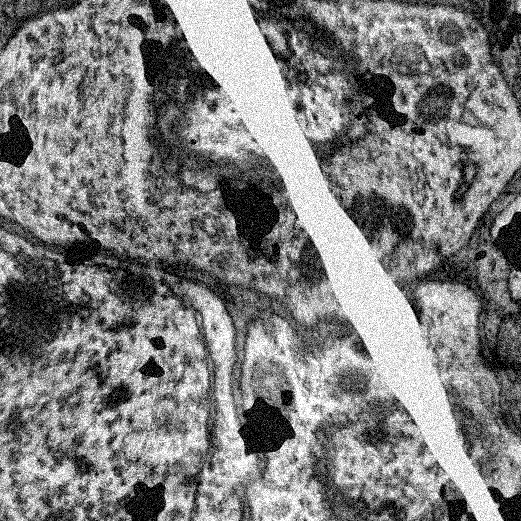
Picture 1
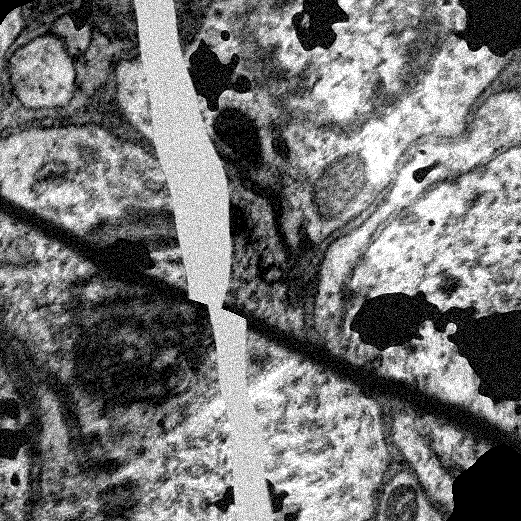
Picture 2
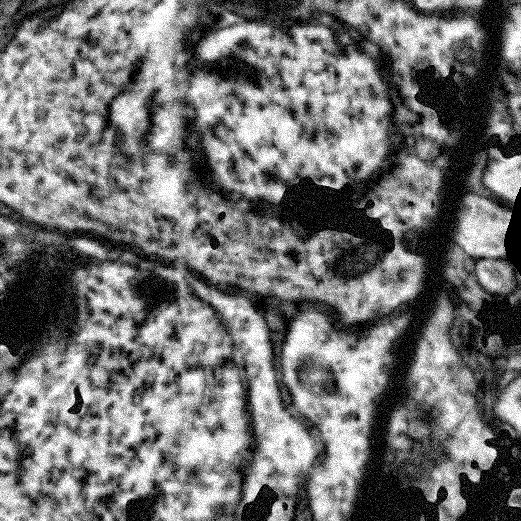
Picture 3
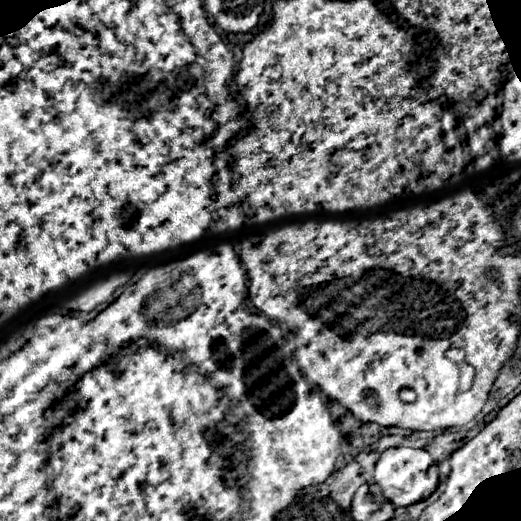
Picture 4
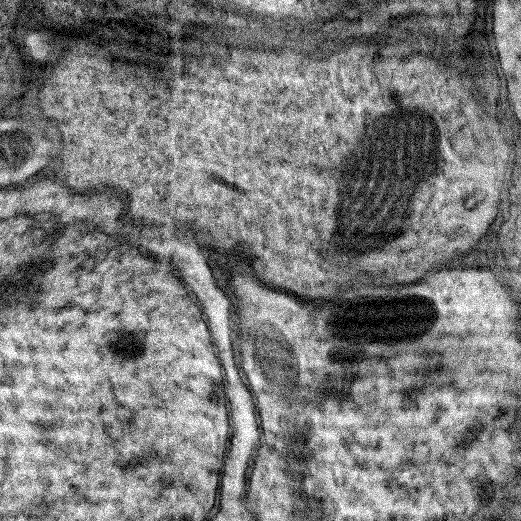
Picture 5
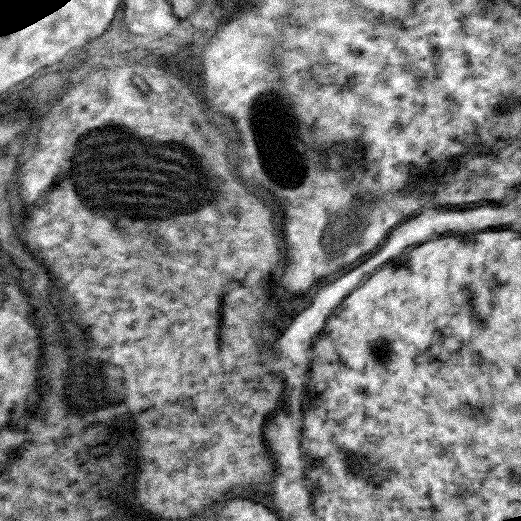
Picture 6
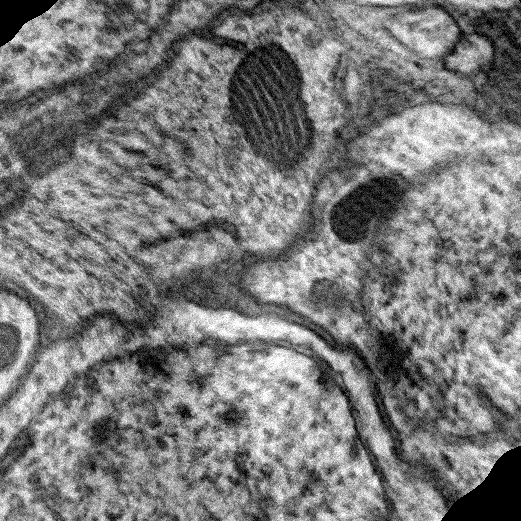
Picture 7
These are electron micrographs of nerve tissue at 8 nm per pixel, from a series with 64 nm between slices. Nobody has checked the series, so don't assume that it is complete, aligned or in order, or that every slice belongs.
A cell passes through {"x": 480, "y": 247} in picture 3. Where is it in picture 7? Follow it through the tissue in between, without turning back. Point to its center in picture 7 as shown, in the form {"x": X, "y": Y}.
{"x": 428, "y": 29}

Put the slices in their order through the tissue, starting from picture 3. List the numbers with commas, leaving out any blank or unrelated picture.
3, 1, 2, 4, 5, 6, 7

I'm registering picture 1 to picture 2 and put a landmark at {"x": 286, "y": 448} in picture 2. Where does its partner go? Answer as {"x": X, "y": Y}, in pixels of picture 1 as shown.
{"x": 79, "y": 129}

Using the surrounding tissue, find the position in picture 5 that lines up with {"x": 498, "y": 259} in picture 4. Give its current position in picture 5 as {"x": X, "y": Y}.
{"x": 386, "y": 51}

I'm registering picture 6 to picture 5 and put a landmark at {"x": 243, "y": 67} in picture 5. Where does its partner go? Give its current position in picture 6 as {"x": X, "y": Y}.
{"x": 90, "y": 344}

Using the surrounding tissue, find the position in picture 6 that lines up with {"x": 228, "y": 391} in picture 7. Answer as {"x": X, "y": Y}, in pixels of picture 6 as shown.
{"x": 360, "y": 346}

